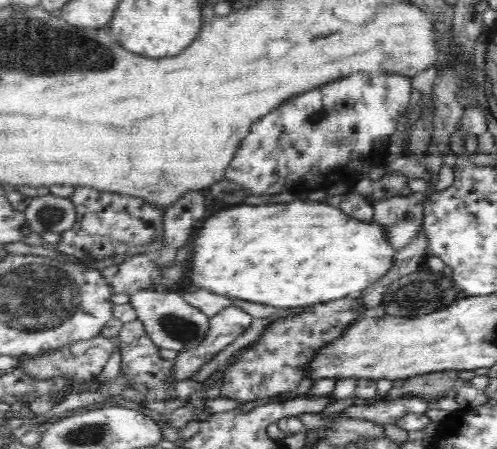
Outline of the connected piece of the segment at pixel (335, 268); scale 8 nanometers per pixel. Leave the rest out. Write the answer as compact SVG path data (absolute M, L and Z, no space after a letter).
M288 202L288 204L262 204L262 206L234 206L230 210L220 210L208 217L200 230L194 236L192 242L192 250L190 250L190 282L202 290L226 296L232 301L252 302L256 305L273 306L278 309L296 308L296 306L313 307L316 304L324 304L330 300L338 300L338 298L346 298L350 292L358 292L364 290L366 286L370 286L372 282L376 282L380 276L386 274L386 270L392 264L392 258L395 257L394 249L390 247L382 228L374 223L360 224L356 220L350 220L348 216L344 216L338 207L326 206L326 204L314 204L314 202Z

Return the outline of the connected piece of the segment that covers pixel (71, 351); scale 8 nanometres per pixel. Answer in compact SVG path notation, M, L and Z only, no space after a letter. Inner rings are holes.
M100 335L92 341L69 346L64 352L54 353L52 357L30 361L26 367L32 378L65 376L71 382L89 381L108 366L108 358L114 354L114 347L114 342Z

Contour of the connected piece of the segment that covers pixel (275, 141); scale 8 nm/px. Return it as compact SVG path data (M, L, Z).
M396 71L354 72L339 75L338 78L324 82L324 86L310 88L292 96L259 118L242 139L230 166L225 170L225 178L248 188L254 196L276 196L282 192L320 192L318 198L326 194L328 188L337 182L346 183L350 191L362 178L376 168L382 168L382 177L420 178L427 185L438 180L438 175L429 166L426 154L413 154L405 151L402 159L386 161L390 136L402 130L406 110L412 94L412 77Z

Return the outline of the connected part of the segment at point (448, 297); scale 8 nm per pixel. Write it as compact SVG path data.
M426 266L418 267L414 272L400 276L394 282L390 282L386 292L382 294L382 302L380 302L384 308L384 314L411 319L438 312L454 301L465 298L466 295L453 282L452 276L444 277L441 273L440 271L432 271Z

